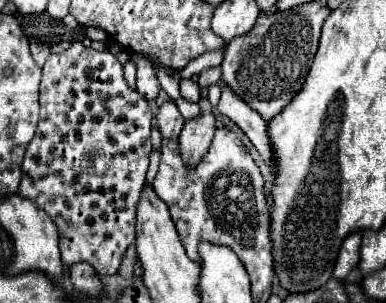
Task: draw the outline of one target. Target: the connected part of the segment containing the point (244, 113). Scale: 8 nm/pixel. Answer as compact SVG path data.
M223 85L223 95L217 105L219 113L227 115L241 131L251 139L255 149L261 153L265 163L271 167L271 147L267 145L267 123L259 113L255 113L251 107L247 107L245 101L235 97L233 89L229 85Z

